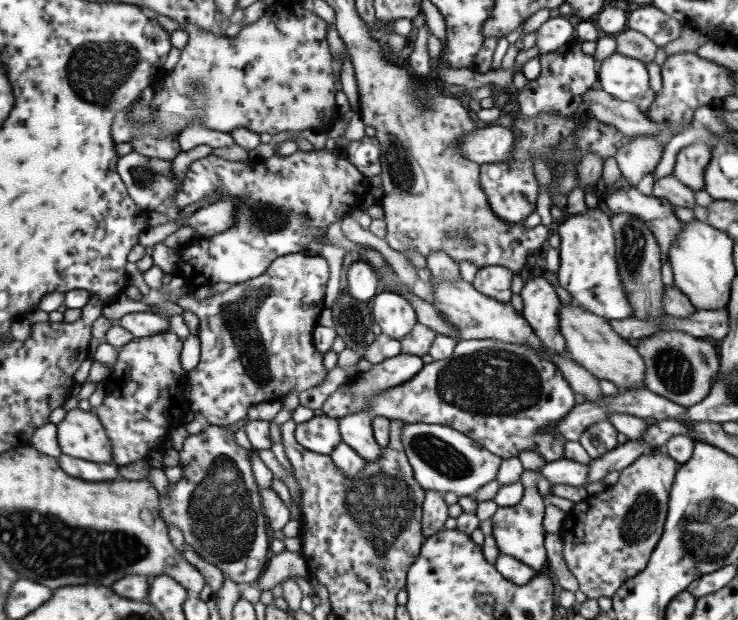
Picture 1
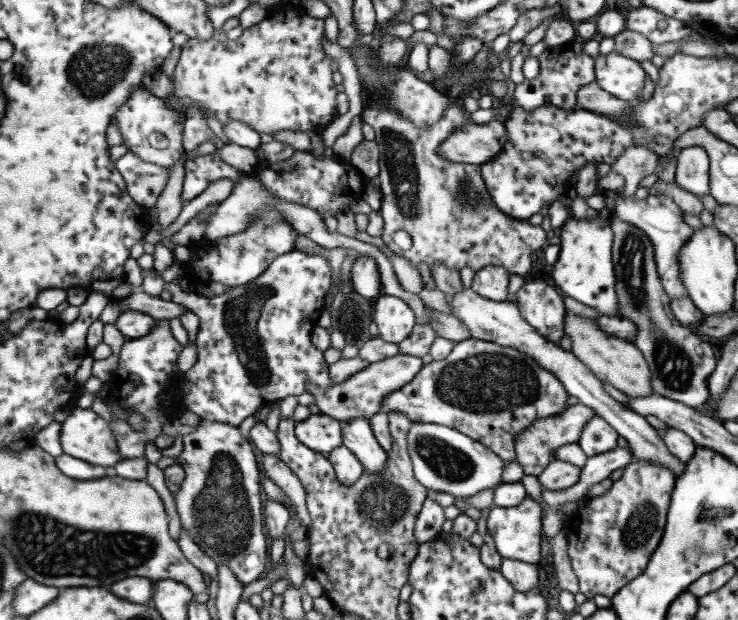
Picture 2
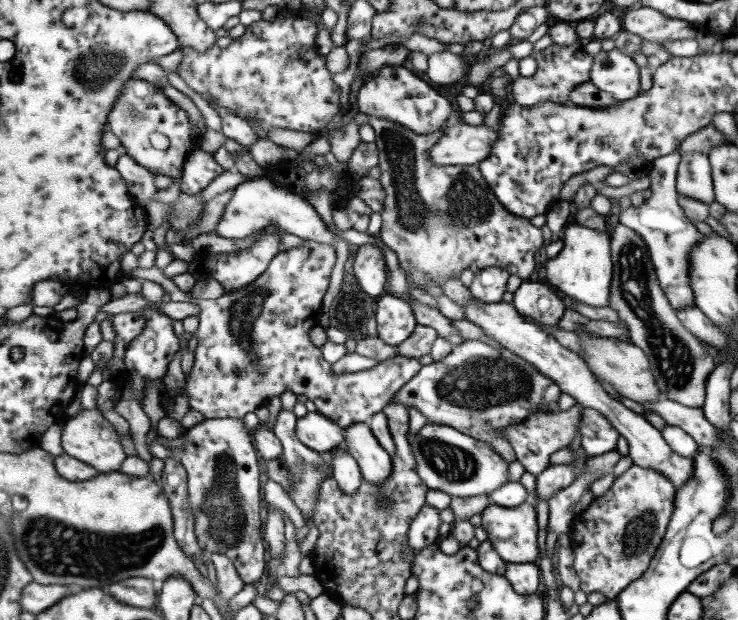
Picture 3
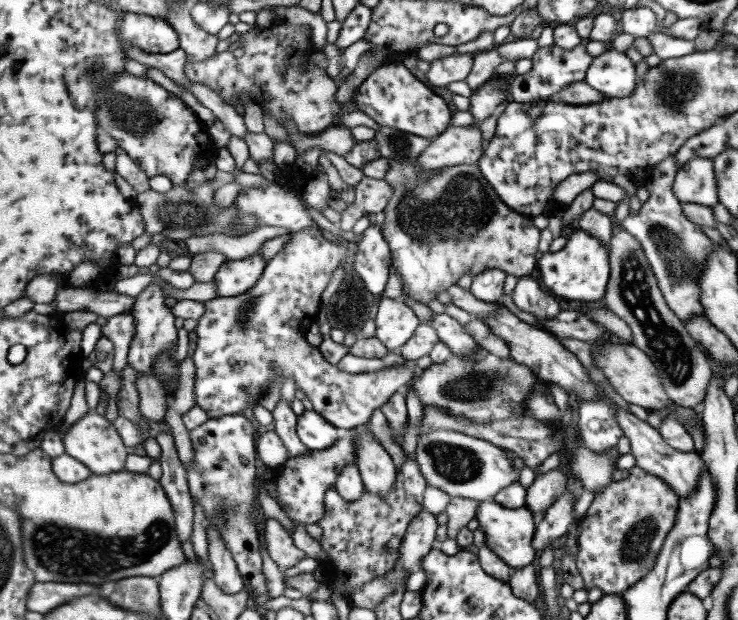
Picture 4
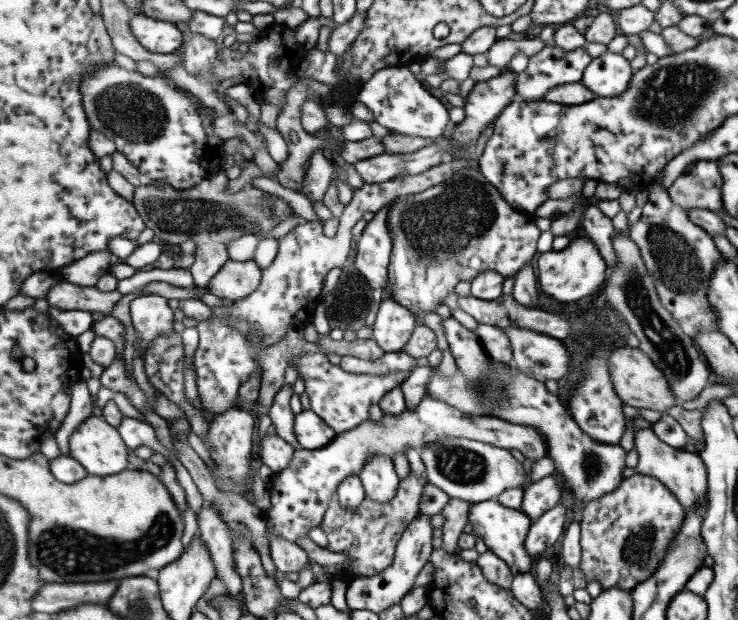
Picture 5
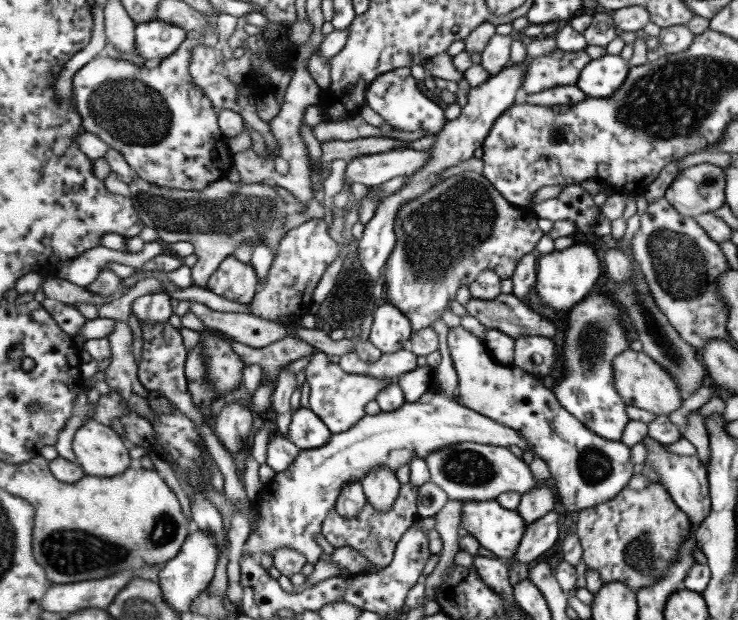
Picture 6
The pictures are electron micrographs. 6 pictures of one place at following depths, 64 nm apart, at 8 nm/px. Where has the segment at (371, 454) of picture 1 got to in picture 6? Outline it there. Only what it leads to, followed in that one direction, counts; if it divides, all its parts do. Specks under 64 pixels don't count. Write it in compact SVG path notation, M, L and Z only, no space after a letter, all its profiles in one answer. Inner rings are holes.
M377 466L375 470L371 470L361 480L361 486L363 486L363 494L367 498L367 504L379 514L385 514L391 510L391 506L395 504L395 498L399 496L399 490L401 490L401 482L393 474L393 470L385 468L385 466Z

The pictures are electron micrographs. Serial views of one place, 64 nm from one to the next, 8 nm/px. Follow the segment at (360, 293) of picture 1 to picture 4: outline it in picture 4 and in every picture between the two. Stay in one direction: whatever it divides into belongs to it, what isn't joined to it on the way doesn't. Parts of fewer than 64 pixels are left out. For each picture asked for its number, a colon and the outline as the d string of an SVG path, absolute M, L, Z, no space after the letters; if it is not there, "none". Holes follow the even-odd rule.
2: M359 256L353 262L351 268L351 282L353 282L353 290L365 298L365 300L375 300L381 292L381 280L379 280L379 272L377 272L377 264L373 258L369 256Z
3: M359 246L353 262L353 274L359 288L375 300L385 292L385 268L387 264L383 262L383 254L377 246Z
4: M369 224L357 242L357 254L353 262L353 270L363 280L365 288L375 296L381 294L389 280L391 266L391 250L389 242L381 234L381 224Z

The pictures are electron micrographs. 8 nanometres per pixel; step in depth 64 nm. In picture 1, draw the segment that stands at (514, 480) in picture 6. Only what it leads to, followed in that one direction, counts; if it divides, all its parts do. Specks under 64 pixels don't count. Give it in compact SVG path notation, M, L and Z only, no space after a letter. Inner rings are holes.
M405 424L401 430L401 444L413 468L413 478L417 480L417 484L421 484L421 488L453 492L457 496L473 496L479 488L493 482L503 460L485 450L481 444L477 444L463 432L441 424Z

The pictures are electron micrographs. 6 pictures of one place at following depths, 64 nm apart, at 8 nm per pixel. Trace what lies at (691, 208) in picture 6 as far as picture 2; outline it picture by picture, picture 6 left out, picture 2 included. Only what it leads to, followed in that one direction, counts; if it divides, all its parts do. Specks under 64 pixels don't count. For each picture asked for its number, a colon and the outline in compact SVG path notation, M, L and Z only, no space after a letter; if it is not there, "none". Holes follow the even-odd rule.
2: M689 146L675 154L675 184L695 196L709 194L705 174L709 170L707 152L701 146Z
3: M685 152L677 166L675 190L691 200L699 200L703 204L715 202L713 186L707 182L709 160L701 152Z
4: M693 158L685 162L673 178L673 196L679 202L691 202L707 208L719 204L713 162L705 158Z
5: M695 160L667 188L669 198L683 210L721 210L721 176L715 160Z

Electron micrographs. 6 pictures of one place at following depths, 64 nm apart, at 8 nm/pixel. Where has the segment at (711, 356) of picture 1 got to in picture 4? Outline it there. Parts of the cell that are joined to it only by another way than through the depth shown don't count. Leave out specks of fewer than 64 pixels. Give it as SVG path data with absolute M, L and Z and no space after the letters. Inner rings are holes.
M615 226L613 238L609 240L609 280L603 306L627 322L633 336L633 346L645 352L651 364L655 364L671 404L699 410L713 376L707 354L689 336L683 322L665 306L663 294L657 286L641 244L621 226Z

